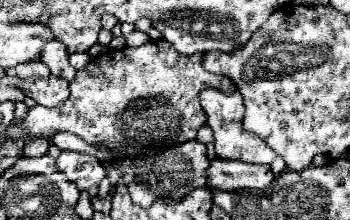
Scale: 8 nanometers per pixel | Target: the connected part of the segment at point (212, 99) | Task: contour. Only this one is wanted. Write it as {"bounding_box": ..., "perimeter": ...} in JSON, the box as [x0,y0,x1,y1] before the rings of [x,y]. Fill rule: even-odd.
{"bounding_box":[200,88,276,164],"perimeter":[[[208,88],[200,92],[200,104],[202,104],[202,110],[206,112],[206,124],[214,132],[214,146],[216,146],[218,158],[240,160],[240,162],[250,162],[250,164],[270,164],[276,158],[276,152],[272,152],[272,148],[268,148],[260,136],[244,130],[242,126],[244,100],[238,90],[232,94],[224,94],[222,90]]]}

